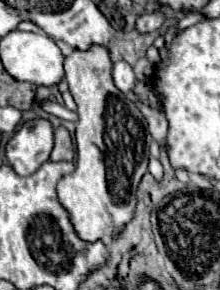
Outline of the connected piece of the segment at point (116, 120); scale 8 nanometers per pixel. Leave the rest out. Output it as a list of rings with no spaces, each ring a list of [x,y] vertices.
[[[91,45],[87,51],[73,49],[71,55],[65,57],[65,79],[77,103],[77,115],[79,115],[77,131],[75,131],[77,165],[73,173],[65,175],[59,181],[57,195],[63,207],[69,211],[69,219],[83,241],[97,241],[97,239],[103,239],[105,235],[111,237],[119,233],[121,227],[133,217],[137,185],[143,173],[147,171],[149,145],[153,141],[151,133],[147,131],[147,119],[137,109],[137,105],[133,105],[133,101],[115,87],[111,69],[113,69],[113,63],[111,63],[109,51],[103,45]]]

